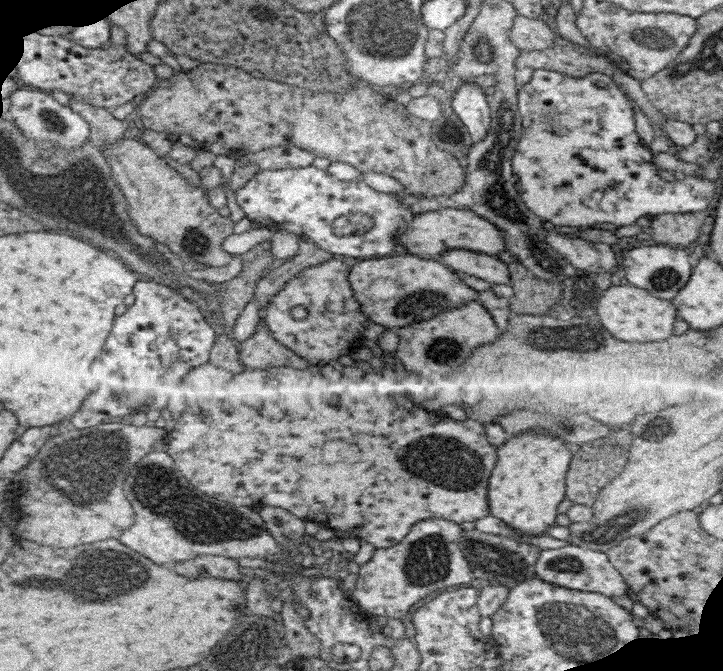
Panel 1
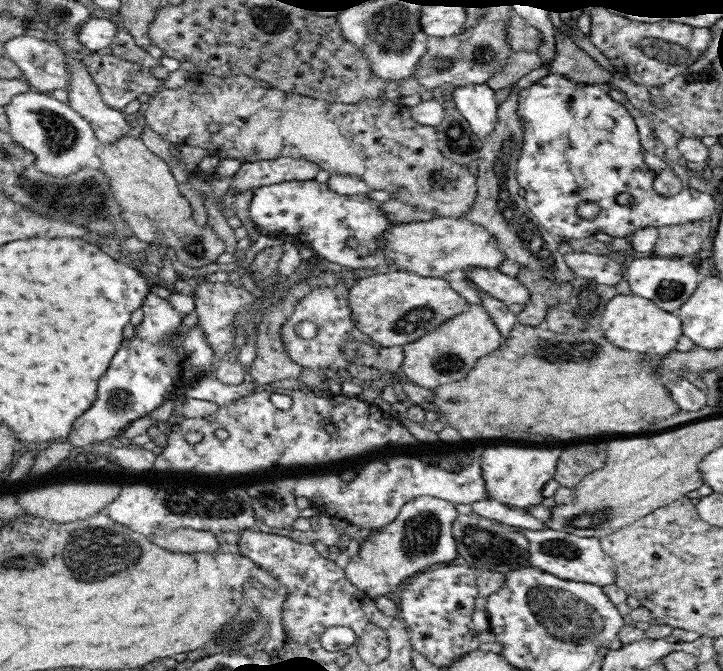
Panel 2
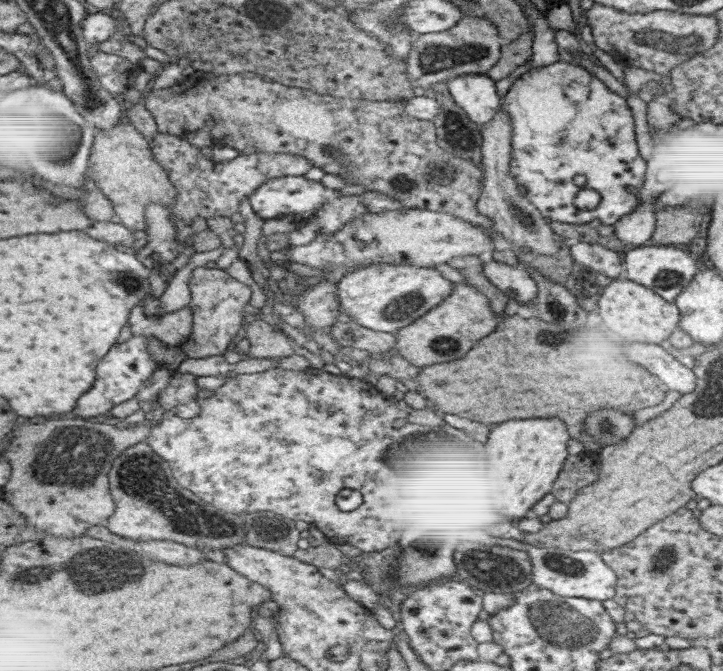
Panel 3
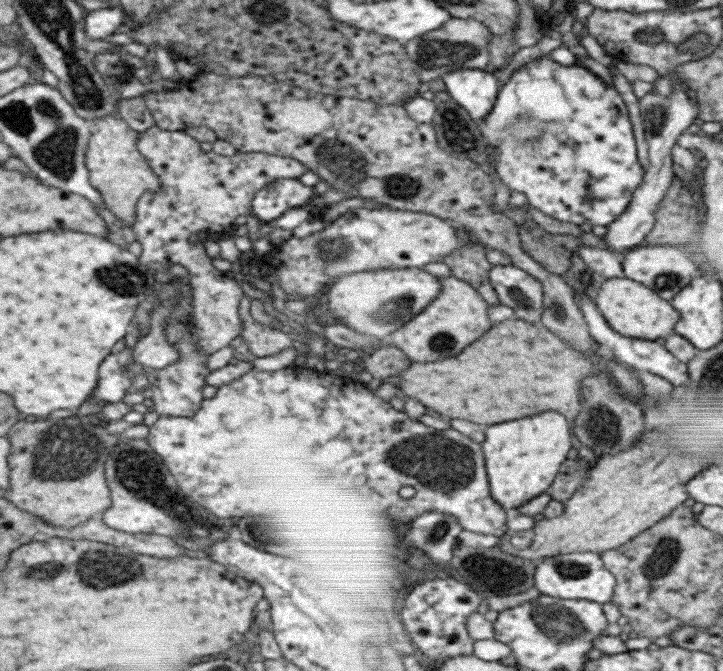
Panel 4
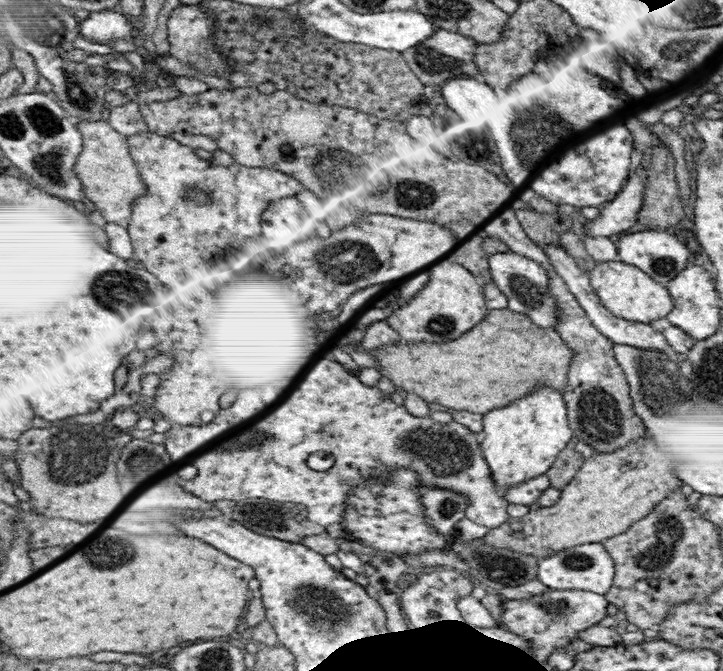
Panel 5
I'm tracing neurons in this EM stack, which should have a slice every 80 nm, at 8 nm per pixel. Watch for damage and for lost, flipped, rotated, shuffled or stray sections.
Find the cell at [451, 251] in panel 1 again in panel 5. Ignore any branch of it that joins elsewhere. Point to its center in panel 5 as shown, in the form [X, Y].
[526, 285]

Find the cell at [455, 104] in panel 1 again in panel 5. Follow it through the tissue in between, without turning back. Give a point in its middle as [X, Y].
[471, 99]

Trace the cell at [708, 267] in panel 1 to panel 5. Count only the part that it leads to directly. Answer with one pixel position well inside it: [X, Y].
[695, 311]

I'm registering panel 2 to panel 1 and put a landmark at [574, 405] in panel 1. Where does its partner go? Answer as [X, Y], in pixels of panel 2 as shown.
[568, 419]

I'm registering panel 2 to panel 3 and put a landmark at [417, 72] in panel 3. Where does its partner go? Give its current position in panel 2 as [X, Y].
[417, 76]

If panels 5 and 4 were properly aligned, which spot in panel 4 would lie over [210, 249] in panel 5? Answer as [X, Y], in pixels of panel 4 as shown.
[206, 231]

